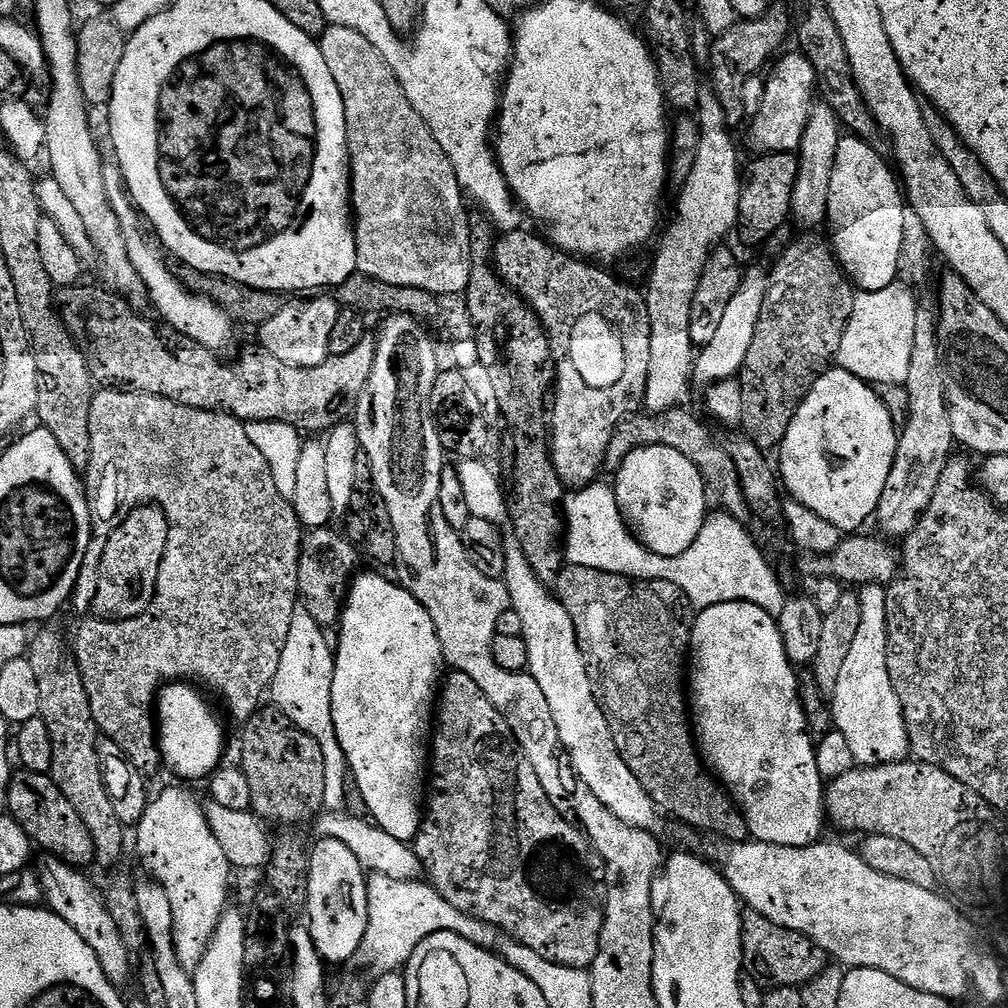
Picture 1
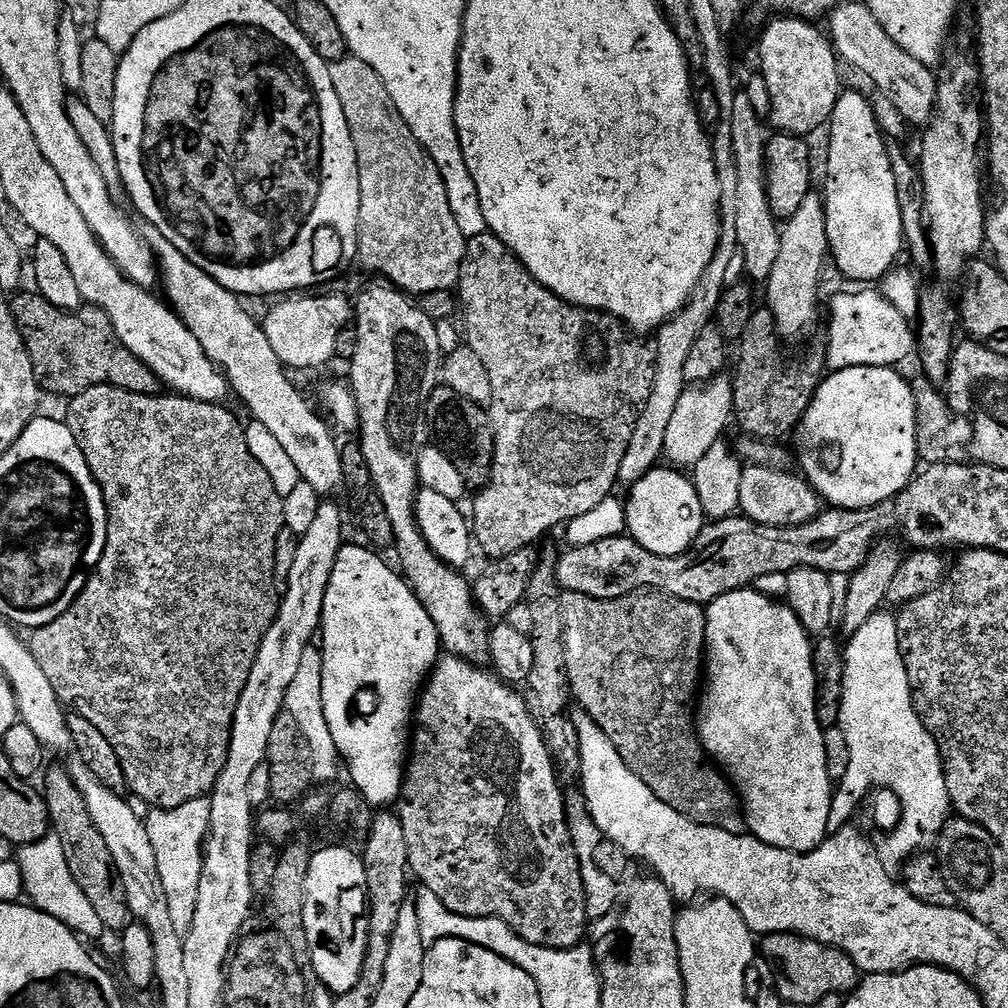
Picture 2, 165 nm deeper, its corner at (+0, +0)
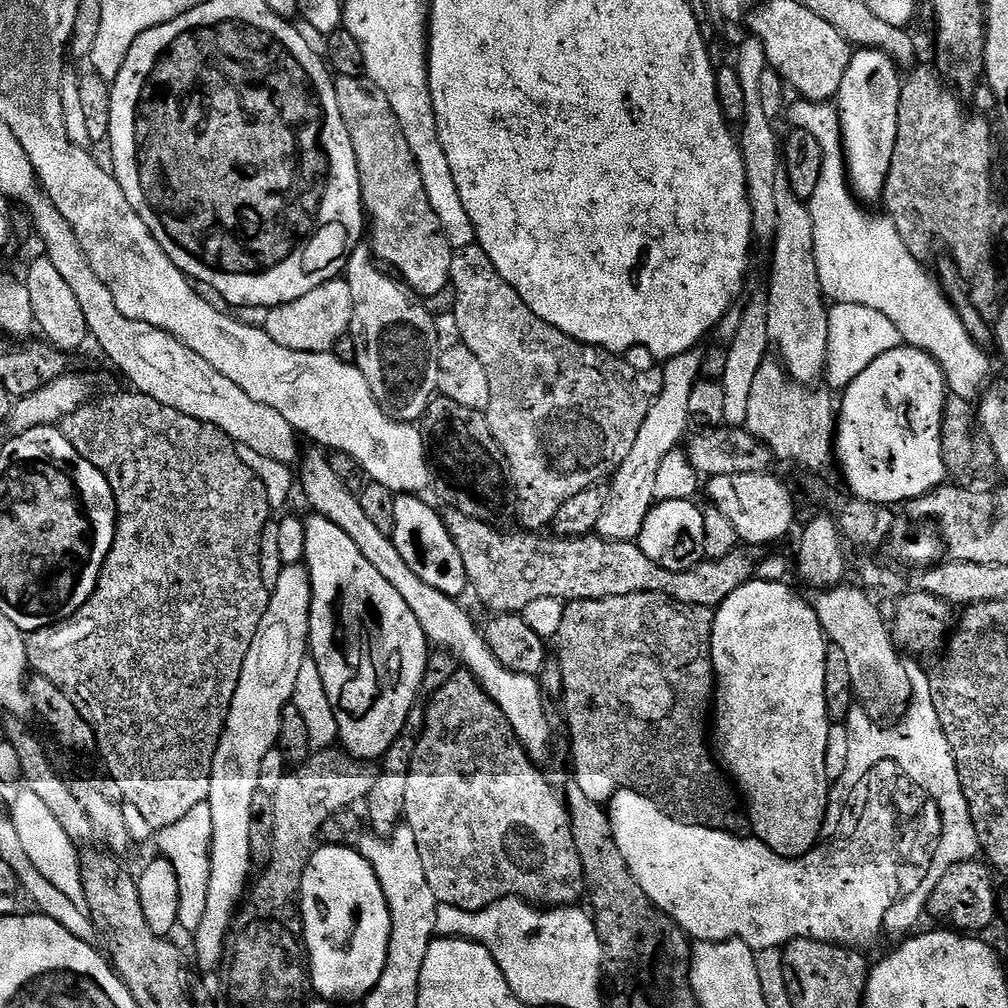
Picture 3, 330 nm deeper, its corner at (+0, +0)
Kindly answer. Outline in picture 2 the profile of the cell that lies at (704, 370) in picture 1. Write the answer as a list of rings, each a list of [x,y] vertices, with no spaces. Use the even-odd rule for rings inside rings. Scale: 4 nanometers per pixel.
[[[717,378],[707,384],[685,387],[682,398],[678,398],[678,406],[674,406],[674,415],[670,417],[670,426],[666,426],[666,442],[664,456],[673,465],[694,466],[706,458],[710,446],[718,442],[724,431],[734,420],[734,405],[732,403],[733,381],[728,378]]]

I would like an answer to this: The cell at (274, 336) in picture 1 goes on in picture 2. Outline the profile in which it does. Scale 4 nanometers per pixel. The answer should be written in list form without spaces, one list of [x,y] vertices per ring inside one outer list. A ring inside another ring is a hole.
[[[316,294],[281,299],[276,302],[281,304],[274,305],[268,317],[263,317],[262,327],[266,338],[270,338],[270,346],[274,346],[274,354],[278,354],[285,369],[320,368],[323,364],[333,363],[338,334],[353,319],[354,308],[347,295],[312,295]]]

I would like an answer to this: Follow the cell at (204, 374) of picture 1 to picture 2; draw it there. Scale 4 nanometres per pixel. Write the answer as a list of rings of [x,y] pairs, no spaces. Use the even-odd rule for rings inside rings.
[[[35,291],[23,292],[16,294],[21,296],[11,297],[12,316],[30,354],[36,378],[45,389],[57,388],[64,398],[103,384],[147,396],[161,391],[160,380],[118,338],[110,318],[101,308],[81,306],[77,312],[63,312],[58,306],[50,306]]]

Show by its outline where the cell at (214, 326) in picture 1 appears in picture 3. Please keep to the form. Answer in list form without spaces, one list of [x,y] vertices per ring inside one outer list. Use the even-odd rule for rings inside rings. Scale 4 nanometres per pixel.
[[[324,450],[316,451],[320,452],[305,451],[299,465],[300,472],[298,468],[298,480],[299,483],[300,480],[304,483],[304,496],[312,503],[311,511],[326,517],[336,526],[342,526],[342,530],[346,530],[346,534],[354,538],[354,544],[358,546],[358,550],[362,550],[366,562],[370,562],[370,566],[374,566],[374,570],[378,570],[378,574],[382,574],[382,578],[386,578],[386,582],[390,582],[390,586],[394,586],[394,590],[402,594],[406,606],[414,610],[414,616],[418,618],[429,641],[437,649],[452,653],[455,659],[471,672],[473,678],[484,687],[488,697],[500,707],[516,737],[523,741],[529,756],[537,762],[543,762],[548,756],[548,747],[552,744],[552,720],[548,717],[547,706],[544,705],[546,696],[540,687],[539,679],[506,670],[506,666],[502,666],[502,662],[494,658],[494,650],[490,650],[483,631],[479,627],[476,629],[471,614],[460,605],[461,601],[442,594],[442,590],[434,590],[434,586],[426,586],[426,582],[422,582],[422,578],[418,578],[414,570],[410,570],[410,566],[398,552],[398,546],[394,546],[392,537],[382,534],[382,530],[378,530],[378,526],[370,522],[366,510],[362,510],[359,495],[348,489],[351,488],[349,481],[336,471],[329,453]]]

